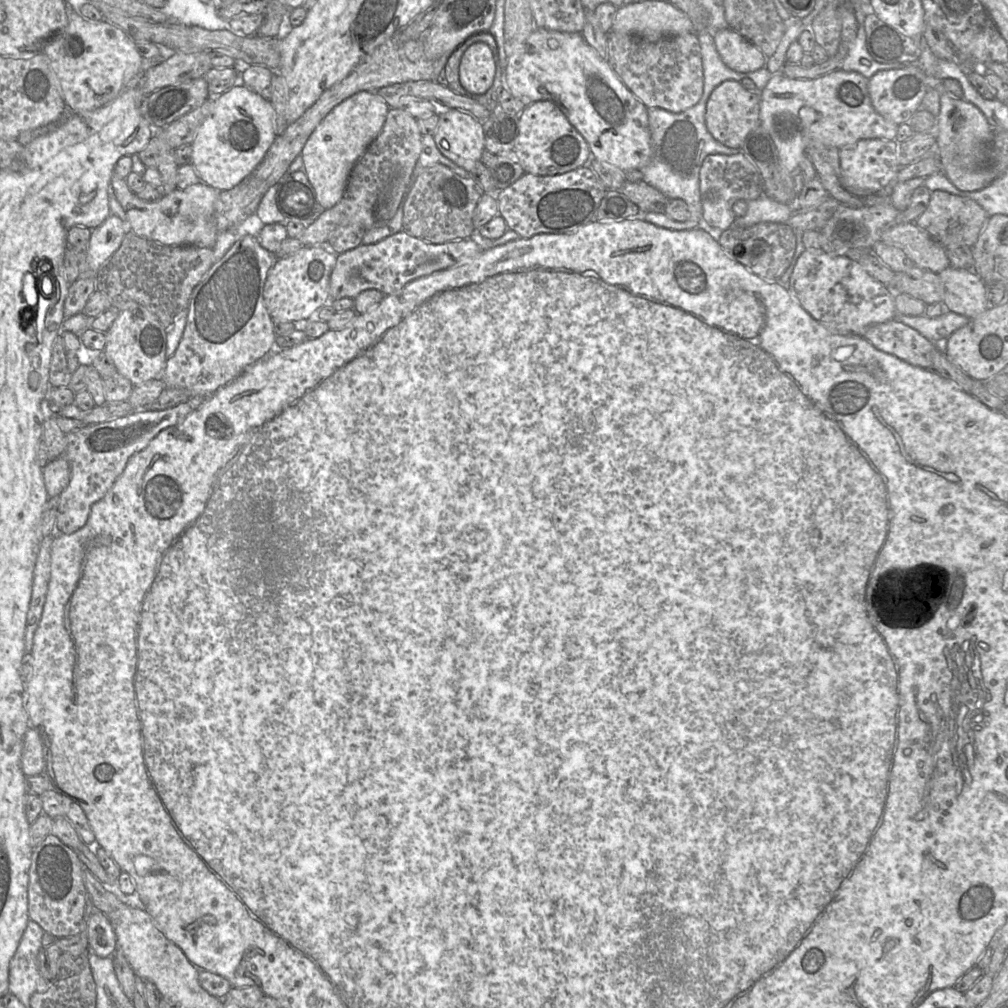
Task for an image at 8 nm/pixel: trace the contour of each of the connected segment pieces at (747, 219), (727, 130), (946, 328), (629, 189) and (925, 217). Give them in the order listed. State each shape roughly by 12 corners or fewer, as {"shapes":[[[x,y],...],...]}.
{"shapes":[[[761,195],[745,200],[747,212],[734,226],[786,223],[793,206]],[[739,81],[711,93],[705,119],[717,141],[740,149],[760,124],[760,96]],[[951,311],[936,318],[896,315],[933,343],[971,320]],[[626,181],[617,190],[642,213],[665,213],[670,200],[643,181]],[[930,192],[916,226],[942,247],[972,247],[989,216],[974,200]]]}

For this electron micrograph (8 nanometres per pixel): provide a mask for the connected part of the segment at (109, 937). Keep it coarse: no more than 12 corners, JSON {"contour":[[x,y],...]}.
{"contour":[[102,912],[87,919],[89,951],[112,957],[113,925]]}

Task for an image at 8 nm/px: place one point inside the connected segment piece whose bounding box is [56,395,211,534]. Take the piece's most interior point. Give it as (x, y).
(98, 453)

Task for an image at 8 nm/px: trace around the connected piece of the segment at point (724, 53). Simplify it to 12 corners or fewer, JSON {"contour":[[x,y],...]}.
{"contour":[[713,33],[722,61],[736,72],[766,67],[768,58],[742,35]]}

